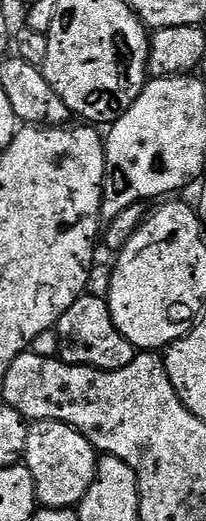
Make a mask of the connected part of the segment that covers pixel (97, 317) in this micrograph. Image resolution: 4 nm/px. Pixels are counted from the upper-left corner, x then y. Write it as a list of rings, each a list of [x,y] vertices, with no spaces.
[[[87,294],[78,297],[74,306],[70,306],[66,314],[62,314],[54,332],[55,335],[60,335],[59,359],[68,364],[113,372],[130,366],[130,362],[134,362],[138,354],[138,349],[120,333],[118,326],[114,326],[114,318],[108,309],[108,301],[102,297],[92,297]]]

